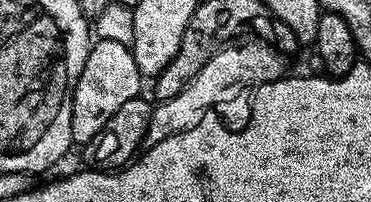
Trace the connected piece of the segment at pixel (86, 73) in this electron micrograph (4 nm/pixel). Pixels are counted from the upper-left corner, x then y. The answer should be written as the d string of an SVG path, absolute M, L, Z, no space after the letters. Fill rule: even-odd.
M97 39L89 47L86 66L82 66L82 74L72 91L72 113L70 114L70 130L73 145L82 146L110 122L110 114L118 110L130 98L141 95L142 77L134 62L134 54L129 45L122 42Z

